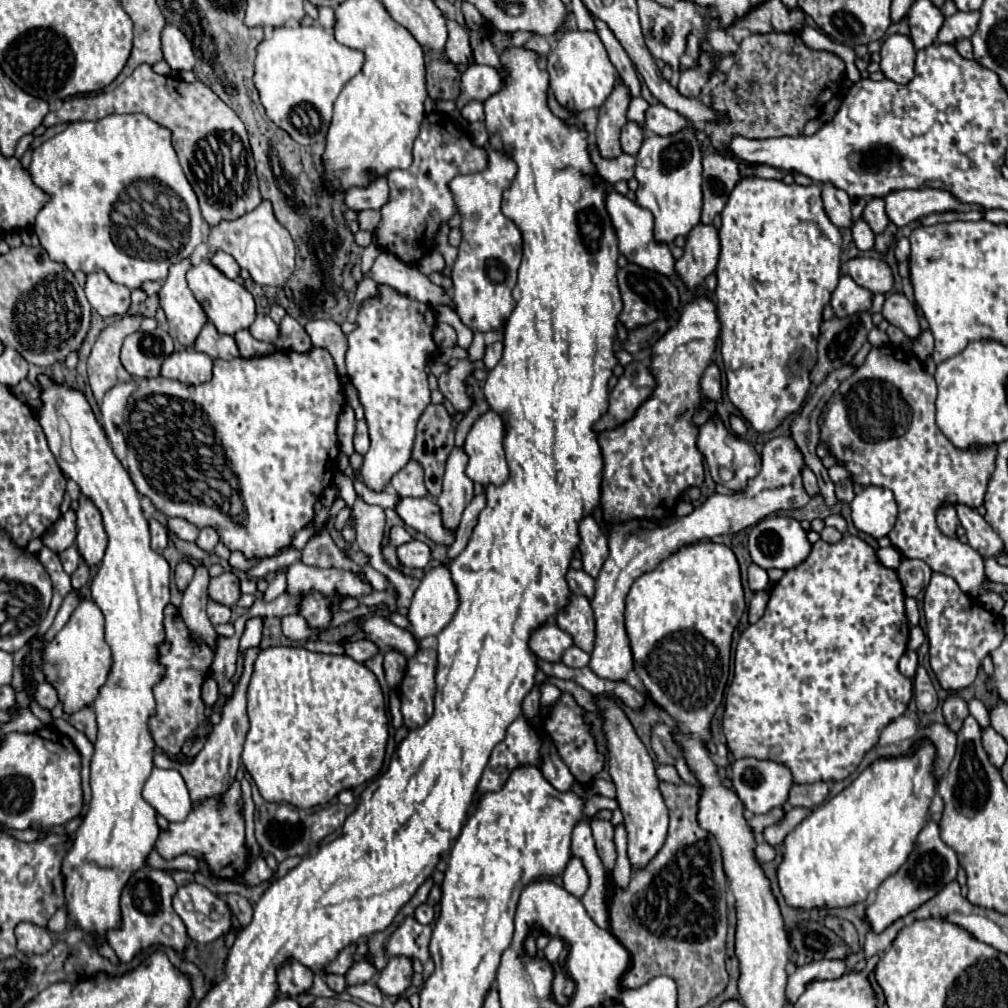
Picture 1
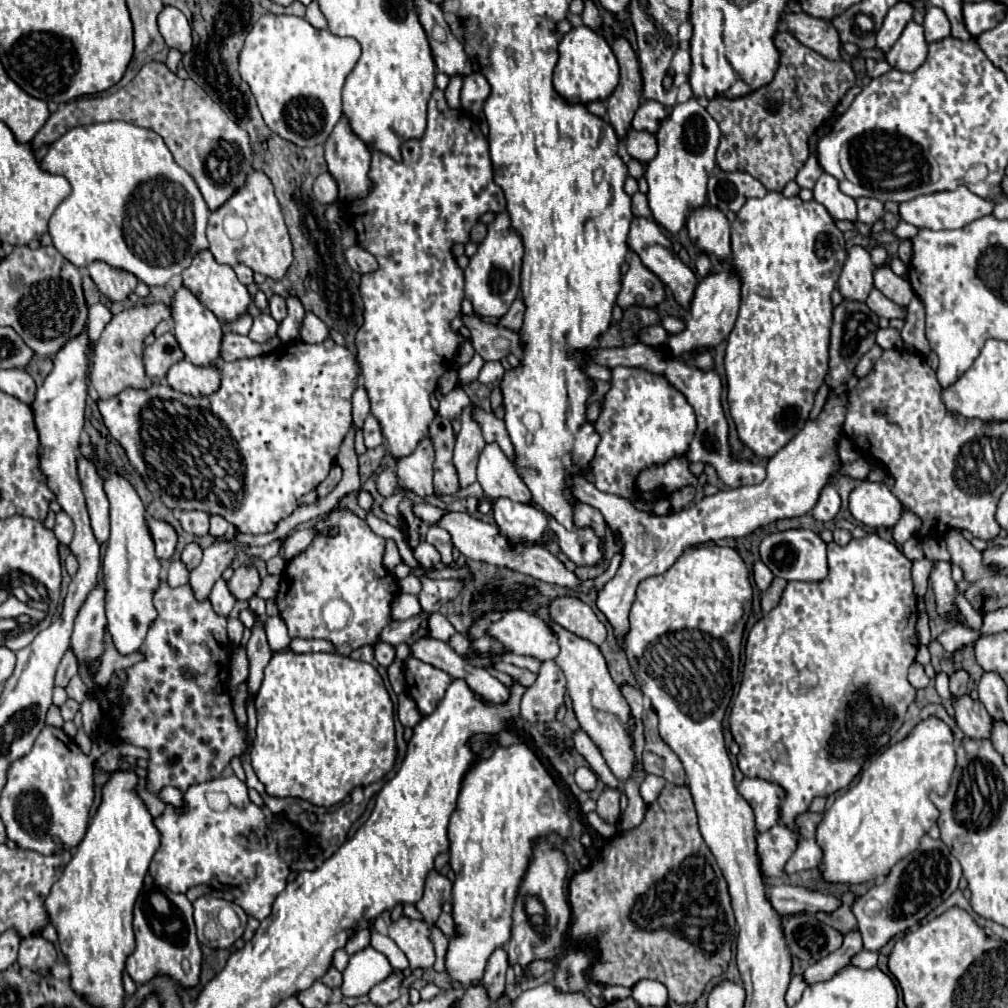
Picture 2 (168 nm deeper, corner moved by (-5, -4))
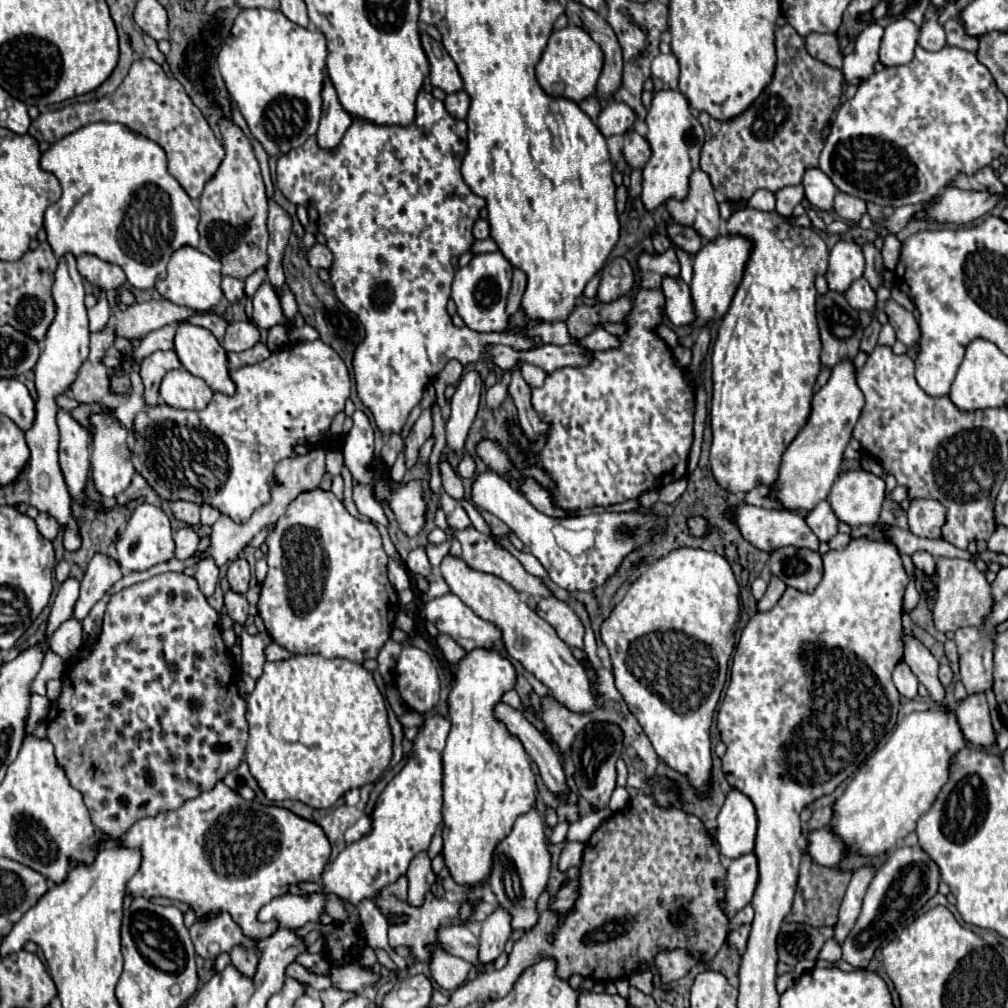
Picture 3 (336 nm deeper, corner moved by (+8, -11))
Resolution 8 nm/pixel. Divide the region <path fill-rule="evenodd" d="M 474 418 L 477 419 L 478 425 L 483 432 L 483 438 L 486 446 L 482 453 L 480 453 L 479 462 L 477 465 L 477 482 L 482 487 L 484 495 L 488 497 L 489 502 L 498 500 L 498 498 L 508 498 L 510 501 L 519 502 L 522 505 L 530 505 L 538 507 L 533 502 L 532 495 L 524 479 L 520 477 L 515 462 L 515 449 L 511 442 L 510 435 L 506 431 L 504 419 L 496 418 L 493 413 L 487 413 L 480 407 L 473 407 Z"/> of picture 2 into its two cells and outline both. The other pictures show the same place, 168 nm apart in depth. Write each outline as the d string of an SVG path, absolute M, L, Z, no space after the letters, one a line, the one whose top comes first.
M473 407L474 418L483 432L486 444L496 443L500 446L502 453L506 454L508 460L515 462L515 449L511 442L510 435L506 431L504 419L496 418L493 413L487 413L480 407Z
M487 444L484 447L480 453L476 473L477 482L489 502L502 497L522 505L538 507L514 463L502 453L498 444Z

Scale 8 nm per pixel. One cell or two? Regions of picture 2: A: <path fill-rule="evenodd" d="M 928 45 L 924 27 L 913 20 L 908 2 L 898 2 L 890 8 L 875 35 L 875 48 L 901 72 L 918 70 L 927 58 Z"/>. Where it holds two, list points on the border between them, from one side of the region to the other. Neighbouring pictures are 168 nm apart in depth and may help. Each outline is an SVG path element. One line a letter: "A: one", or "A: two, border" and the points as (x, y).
A: two, border (912, 20), (903, 27), (901, 33), (885, 54)

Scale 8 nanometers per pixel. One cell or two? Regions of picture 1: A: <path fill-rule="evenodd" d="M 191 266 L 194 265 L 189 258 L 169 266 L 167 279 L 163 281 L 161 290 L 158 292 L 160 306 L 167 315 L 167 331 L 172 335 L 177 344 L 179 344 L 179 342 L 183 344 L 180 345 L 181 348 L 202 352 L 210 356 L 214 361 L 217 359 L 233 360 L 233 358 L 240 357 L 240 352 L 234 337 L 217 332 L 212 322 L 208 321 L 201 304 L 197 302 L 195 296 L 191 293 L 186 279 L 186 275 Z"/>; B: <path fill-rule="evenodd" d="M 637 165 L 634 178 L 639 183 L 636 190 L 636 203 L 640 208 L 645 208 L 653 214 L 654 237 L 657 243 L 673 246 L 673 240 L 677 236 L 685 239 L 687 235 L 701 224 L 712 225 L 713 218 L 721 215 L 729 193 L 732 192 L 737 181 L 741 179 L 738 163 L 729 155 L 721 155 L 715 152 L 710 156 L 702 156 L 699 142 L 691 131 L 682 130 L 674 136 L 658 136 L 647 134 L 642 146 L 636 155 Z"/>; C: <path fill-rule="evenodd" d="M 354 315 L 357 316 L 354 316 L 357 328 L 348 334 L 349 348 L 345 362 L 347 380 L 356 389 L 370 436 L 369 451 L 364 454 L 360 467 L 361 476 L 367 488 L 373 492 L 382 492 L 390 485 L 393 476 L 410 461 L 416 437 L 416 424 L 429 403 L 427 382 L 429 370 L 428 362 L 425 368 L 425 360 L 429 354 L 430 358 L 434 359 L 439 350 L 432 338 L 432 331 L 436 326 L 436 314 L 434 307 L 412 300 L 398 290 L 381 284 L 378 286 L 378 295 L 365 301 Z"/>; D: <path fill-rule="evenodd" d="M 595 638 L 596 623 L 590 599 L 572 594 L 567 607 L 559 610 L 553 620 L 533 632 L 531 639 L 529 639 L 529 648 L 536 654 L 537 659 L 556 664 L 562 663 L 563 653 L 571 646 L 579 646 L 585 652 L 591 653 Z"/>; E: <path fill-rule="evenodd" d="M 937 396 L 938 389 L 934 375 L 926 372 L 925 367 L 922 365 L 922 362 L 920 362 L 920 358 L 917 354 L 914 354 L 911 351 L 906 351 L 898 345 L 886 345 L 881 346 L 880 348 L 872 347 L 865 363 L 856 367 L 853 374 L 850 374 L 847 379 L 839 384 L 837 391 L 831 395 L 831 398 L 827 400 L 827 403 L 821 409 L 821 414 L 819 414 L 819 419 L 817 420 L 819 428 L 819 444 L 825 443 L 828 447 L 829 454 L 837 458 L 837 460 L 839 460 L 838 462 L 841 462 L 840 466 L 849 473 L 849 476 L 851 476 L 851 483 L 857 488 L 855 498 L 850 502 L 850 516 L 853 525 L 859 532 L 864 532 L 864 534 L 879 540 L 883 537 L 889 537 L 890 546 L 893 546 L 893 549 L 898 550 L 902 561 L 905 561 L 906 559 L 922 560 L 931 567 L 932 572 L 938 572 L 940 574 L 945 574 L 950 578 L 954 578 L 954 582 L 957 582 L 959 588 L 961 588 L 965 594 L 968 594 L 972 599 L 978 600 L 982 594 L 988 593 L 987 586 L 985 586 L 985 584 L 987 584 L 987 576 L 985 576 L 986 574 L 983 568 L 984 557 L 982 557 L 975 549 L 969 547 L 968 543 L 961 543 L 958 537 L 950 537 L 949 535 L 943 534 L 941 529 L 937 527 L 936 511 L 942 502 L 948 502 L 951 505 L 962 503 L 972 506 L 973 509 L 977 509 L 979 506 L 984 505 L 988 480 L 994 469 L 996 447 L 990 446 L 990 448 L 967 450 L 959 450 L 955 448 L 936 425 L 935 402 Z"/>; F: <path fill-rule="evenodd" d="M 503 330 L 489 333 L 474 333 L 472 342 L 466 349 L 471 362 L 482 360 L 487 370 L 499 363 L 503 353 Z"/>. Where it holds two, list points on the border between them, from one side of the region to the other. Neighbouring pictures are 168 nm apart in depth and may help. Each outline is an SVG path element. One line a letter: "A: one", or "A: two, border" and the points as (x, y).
A: two, border (208, 321), (202, 326), (194, 339), (192, 348)
B: two, border (702, 156), (702, 208), (700, 222)
C: one
D: two, border (553, 620), (556, 625), (572, 638), (574, 645)
E: two, border (857, 488), (877, 485), (892, 491), (897, 505), (897, 515), (888, 536)
F: two, border (501, 339), (496, 339), (486, 347), (482, 357), (483, 360)

